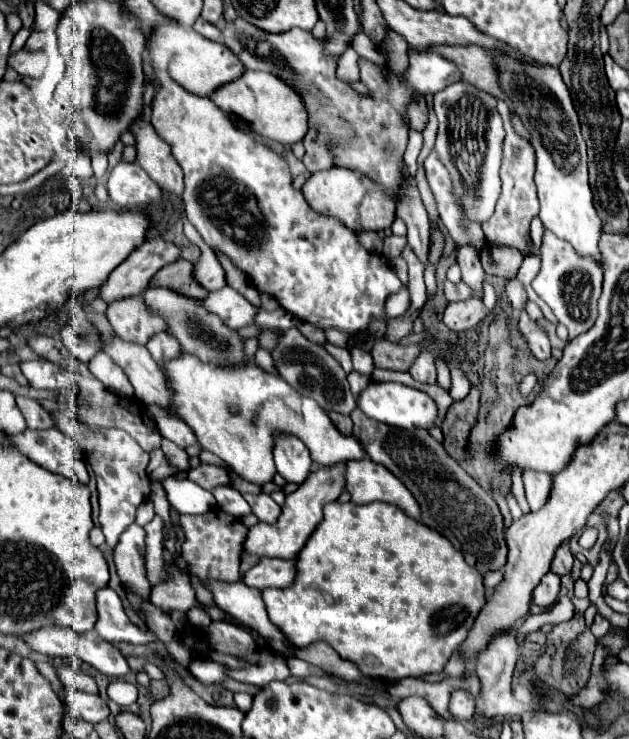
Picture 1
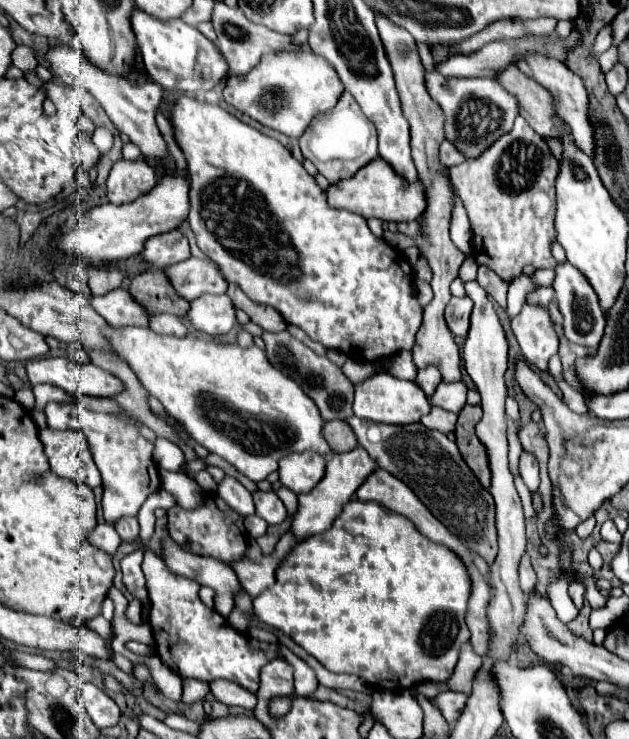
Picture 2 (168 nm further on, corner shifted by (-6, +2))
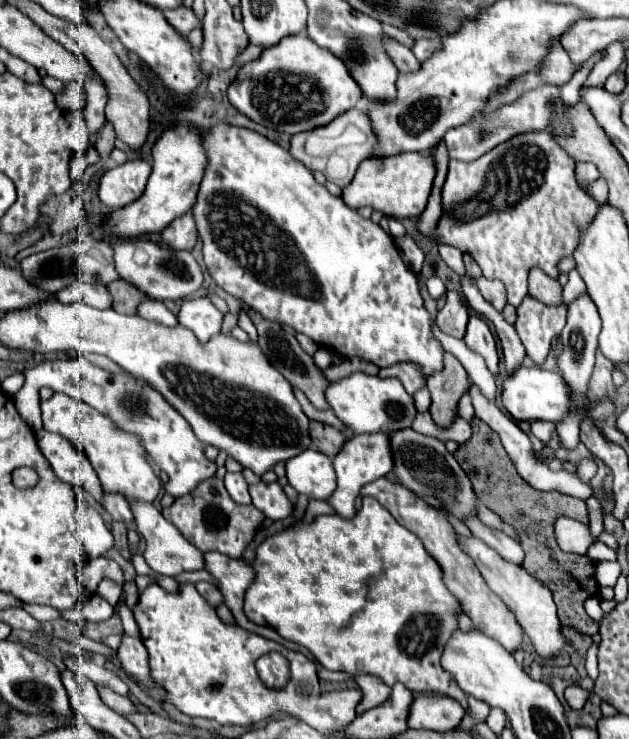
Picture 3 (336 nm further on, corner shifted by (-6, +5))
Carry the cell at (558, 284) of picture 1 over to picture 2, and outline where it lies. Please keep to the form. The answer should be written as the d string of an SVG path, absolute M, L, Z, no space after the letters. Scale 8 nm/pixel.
M568 260L558 264L554 268L554 272L556 272L556 278L552 282L552 288L556 292L558 310L564 316L564 334L574 344L598 346L598 342L602 338L602 330L606 326L606 318L604 318L604 312L602 312L602 306L600 306L596 290L590 286L588 278L582 272L578 272L578 268L574 268Z

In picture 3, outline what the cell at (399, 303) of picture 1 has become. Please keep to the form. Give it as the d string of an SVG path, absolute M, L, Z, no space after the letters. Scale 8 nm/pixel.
M430 277L430 279L426 281L426 287L428 287L430 297L436 299L436 301L446 293L446 287L444 287L444 283L442 283L438 277Z

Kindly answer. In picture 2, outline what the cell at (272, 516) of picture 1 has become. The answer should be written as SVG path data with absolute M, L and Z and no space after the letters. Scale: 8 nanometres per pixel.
M254 492L254 504L256 504L256 514L264 518L268 524L280 524L288 518L286 506L280 502L276 492Z

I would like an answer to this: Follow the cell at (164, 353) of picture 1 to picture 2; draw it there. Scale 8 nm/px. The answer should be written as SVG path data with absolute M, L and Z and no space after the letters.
M158 314L150 322L150 330L156 334L168 334L168 336L186 336L186 328L182 326L178 316L172 314Z

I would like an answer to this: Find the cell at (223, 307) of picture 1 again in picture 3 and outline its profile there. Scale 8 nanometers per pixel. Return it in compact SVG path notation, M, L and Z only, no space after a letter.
M206 297L186 299L178 313L178 323L186 329L194 331L200 343L206 343L212 335L220 333L222 325L222 313L210 303Z

